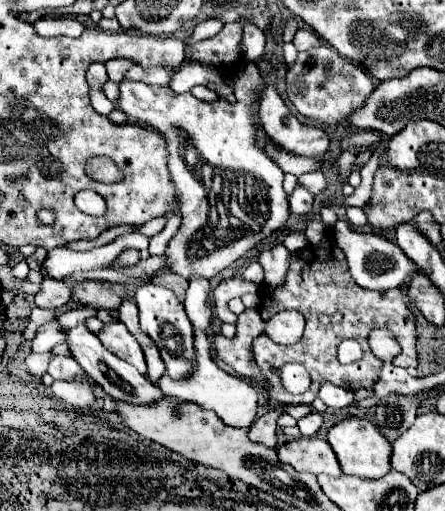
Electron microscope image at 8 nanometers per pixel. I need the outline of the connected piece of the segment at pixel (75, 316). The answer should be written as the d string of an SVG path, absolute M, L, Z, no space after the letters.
M79 308L79 310L67 310L67 312L63 312L63 314L59 314L57 318L55 318L55 322L57 324L61 324L63 328L73 328L73 326L77 326L77 324L83 324L83 320L85 318L89 318L89 316L95 316L95 308Z

